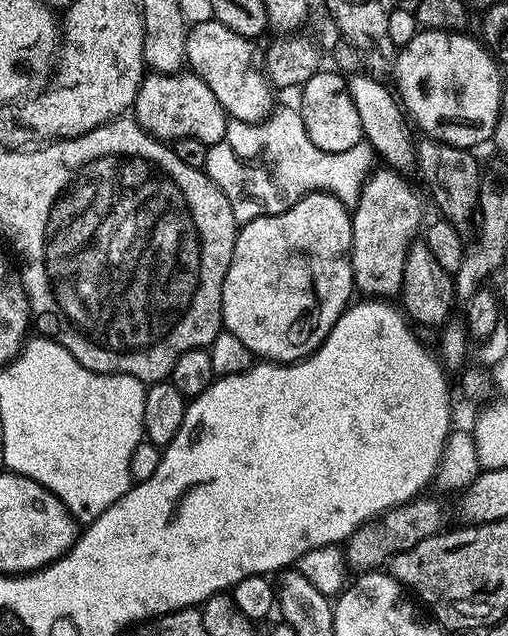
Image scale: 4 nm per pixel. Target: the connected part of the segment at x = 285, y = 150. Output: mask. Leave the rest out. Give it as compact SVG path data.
M294 106L278 107L256 123L231 119L225 137L207 148L207 176L229 197L229 209L233 209L236 224L248 223L262 215L285 213L285 209L315 191L325 191L340 199L348 209L354 208L367 176L376 166L375 150L366 141L341 153L317 149L305 133L298 110Z

